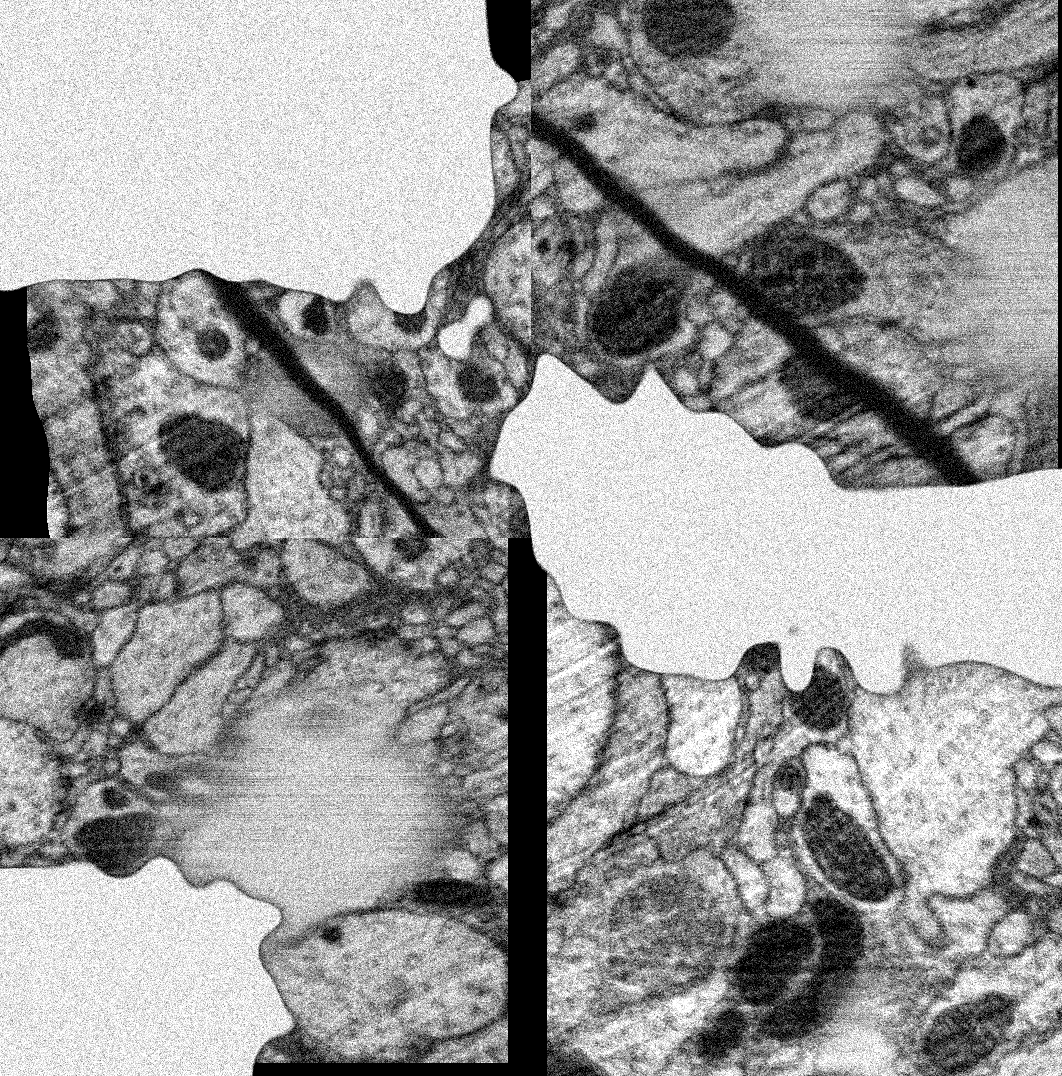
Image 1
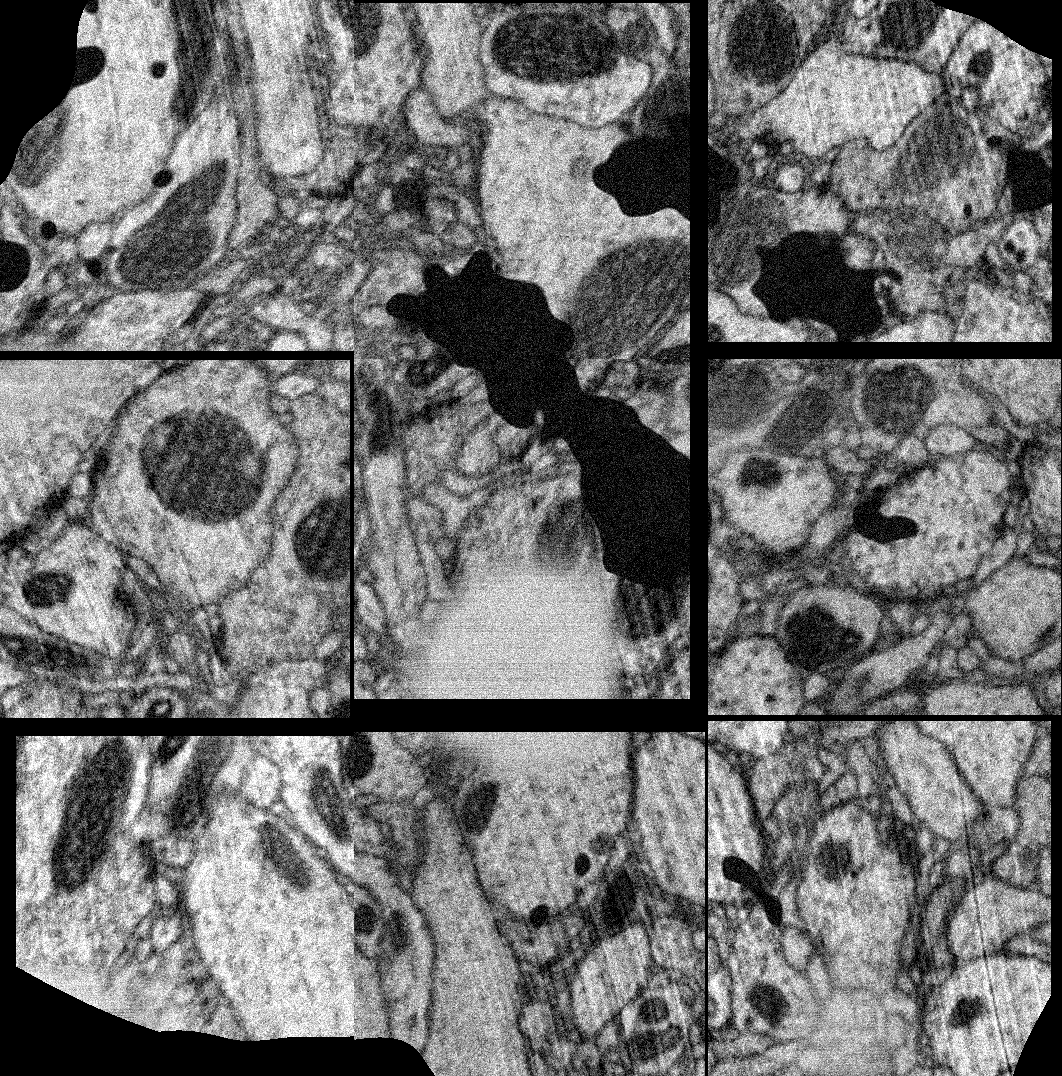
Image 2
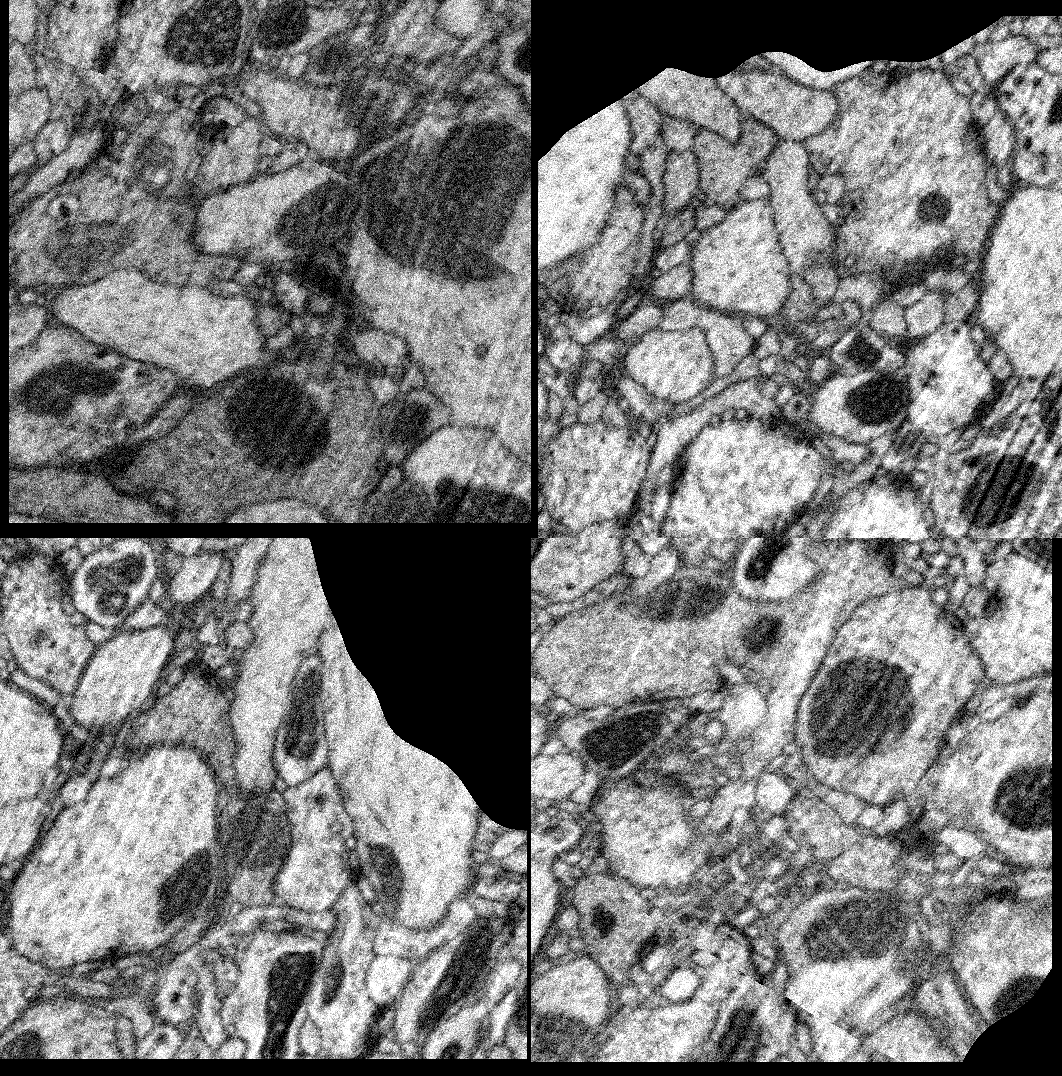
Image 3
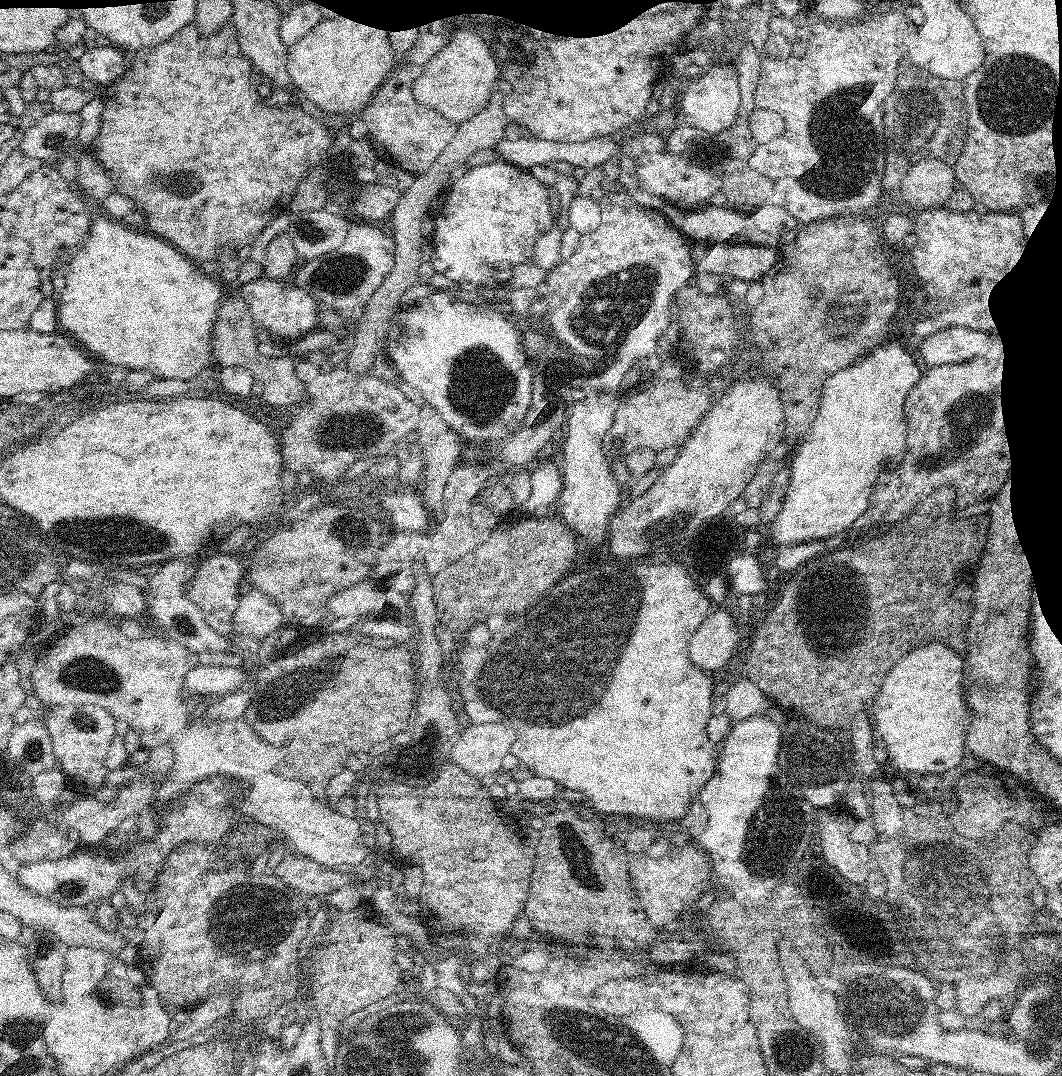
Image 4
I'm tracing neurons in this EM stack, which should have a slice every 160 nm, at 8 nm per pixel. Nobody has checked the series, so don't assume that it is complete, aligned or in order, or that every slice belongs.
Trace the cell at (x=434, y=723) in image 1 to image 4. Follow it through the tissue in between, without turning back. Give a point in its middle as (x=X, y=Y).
(x=93, y=181)

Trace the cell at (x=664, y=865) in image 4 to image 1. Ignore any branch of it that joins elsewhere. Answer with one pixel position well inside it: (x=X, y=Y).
(x=1011, y=936)

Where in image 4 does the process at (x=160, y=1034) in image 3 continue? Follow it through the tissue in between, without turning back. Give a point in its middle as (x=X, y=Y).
(x=255, y=616)

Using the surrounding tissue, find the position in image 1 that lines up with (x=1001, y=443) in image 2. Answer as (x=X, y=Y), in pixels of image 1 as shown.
(x=467, y=276)

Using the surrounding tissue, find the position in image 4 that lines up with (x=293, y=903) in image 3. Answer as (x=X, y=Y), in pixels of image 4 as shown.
(x=22, y=620)

